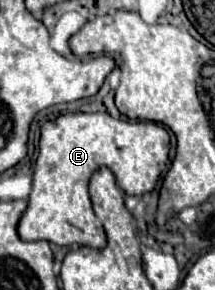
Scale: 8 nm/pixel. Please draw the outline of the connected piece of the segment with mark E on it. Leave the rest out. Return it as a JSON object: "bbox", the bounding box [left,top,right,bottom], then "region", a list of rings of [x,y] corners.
{"bbox":[19,112,171,248],"region":[[[107,112],[95,114],[63,114],[57,120],[45,122],[41,126],[41,142],[39,142],[39,158],[33,174],[33,190],[29,196],[29,206],[19,222],[19,236],[23,240],[47,240],[59,246],[89,246],[89,248],[105,248],[105,232],[95,218],[91,198],[89,198],[89,180],[93,172],[101,166],[109,166],[117,174],[117,182],[121,188],[129,188],[129,196],[143,196],[157,186],[159,176],[167,170],[169,164],[169,148],[171,138],[169,132],[155,122],[127,122],[115,120]]]}

